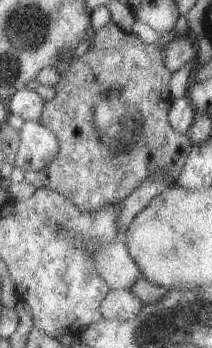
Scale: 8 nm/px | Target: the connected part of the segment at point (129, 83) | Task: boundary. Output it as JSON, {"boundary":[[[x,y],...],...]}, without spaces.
{"boundary":[[[109,20],[102,28],[94,32],[94,37],[90,40],[90,48],[88,48],[79,58],[72,59],[64,75],[59,77],[53,89],[56,93],[51,100],[45,101],[42,106],[42,113],[37,119],[40,125],[43,125],[48,131],[54,133],[59,141],[59,150],[52,158],[52,161],[37,172],[25,172],[23,180],[35,189],[48,188],[58,192],[61,196],[70,200],[74,206],[82,211],[95,212],[98,208],[106,204],[120,203],[133,189],[145,180],[145,177],[153,176],[153,173],[164,172],[171,177],[171,185],[175,183],[176,176],[188,155],[191,148],[191,143],[187,138],[187,134],[177,132],[172,129],[166,118],[166,114],[170,105],[171,95],[168,91],[168,82],[170,72],[162,65],[161,49],[152,44],[146,44],[137,38],[130,31],[121,30],[112,20]]]}

